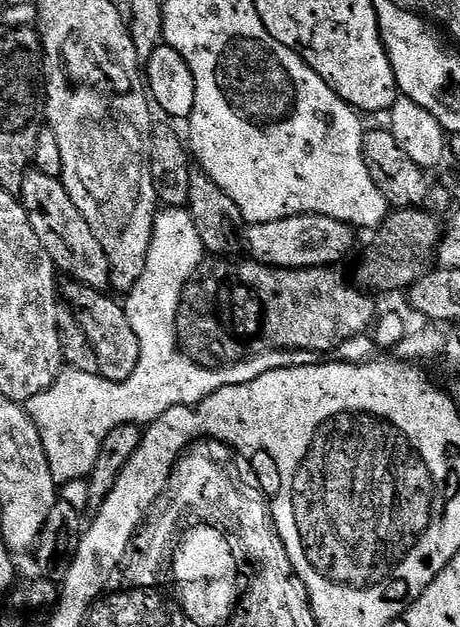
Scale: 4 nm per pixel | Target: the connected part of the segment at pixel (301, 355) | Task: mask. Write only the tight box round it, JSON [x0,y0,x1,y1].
[24,207,320,482]

